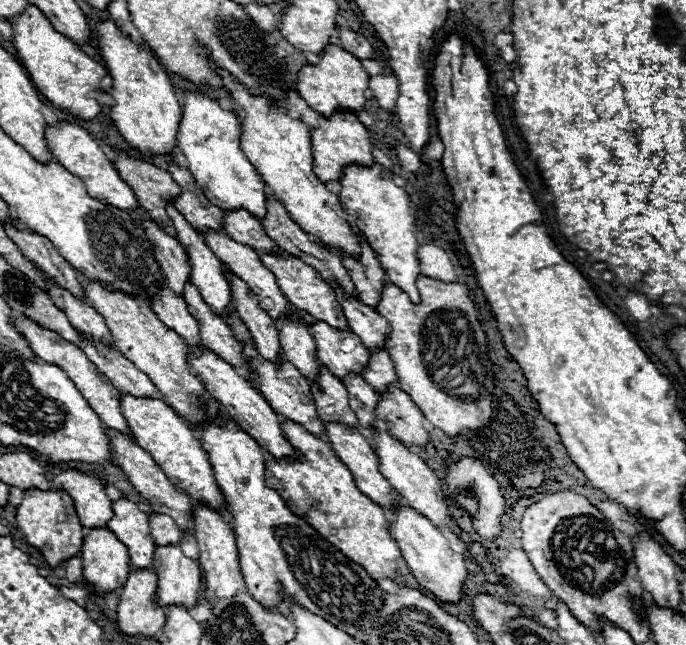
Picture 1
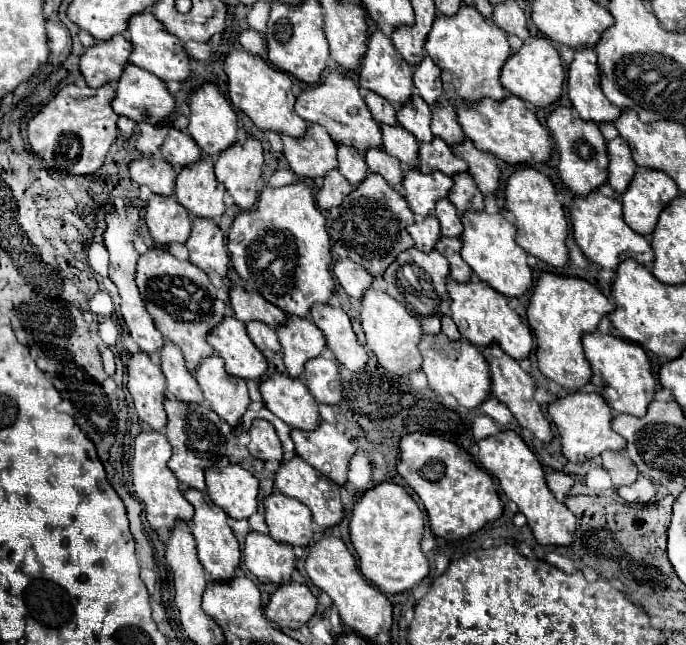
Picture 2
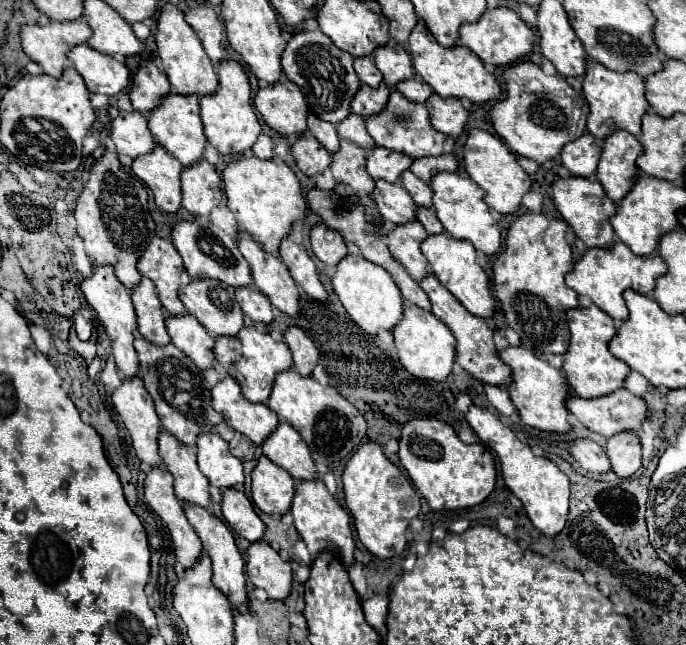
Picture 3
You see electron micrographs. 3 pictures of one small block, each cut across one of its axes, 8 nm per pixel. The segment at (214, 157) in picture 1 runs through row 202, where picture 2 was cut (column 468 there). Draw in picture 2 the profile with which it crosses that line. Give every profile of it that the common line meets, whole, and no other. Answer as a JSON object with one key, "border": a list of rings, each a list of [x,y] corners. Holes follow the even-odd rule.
{"border":[[[466,212],[462,216],[462,260],[474,270],[474,274],[490,288],[506,298],[522,298],[532,288],[532,270],[526,262],[526,252],[516,244],[516,226],[502,214]]]}

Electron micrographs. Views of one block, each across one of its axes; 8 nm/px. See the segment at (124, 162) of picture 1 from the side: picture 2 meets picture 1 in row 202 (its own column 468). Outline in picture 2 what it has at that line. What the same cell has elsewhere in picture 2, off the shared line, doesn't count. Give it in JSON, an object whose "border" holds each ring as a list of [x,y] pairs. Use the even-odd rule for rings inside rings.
{"border":[[[468,138],[462,144],[454,146],[452,152],[458,158],[466,160],[466,164],[470,168],[468,172],[474,176],[474,180],[476,180],[476,184],[478,184],[478,188],[484,196],[494,196],[498,192],[498,188],[500,188],[500,168],[498,168],[492,154],[478,150],[472,144],[472,140],[468,140]]]}

